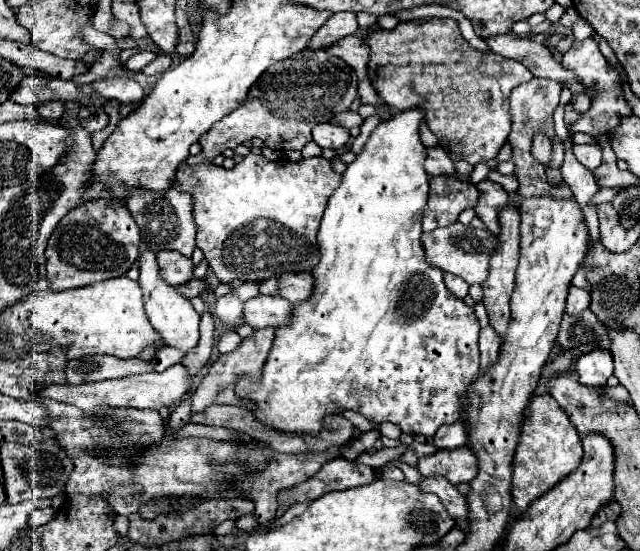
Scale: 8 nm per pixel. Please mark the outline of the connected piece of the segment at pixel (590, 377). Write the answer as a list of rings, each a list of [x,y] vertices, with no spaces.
[[[587,352],[577,360],[579,382],[585,386],[603,386],[613,374],[611,352]]]

